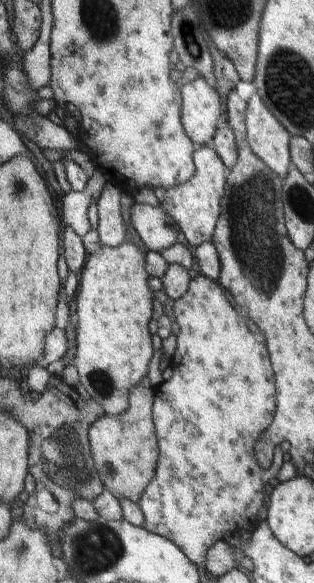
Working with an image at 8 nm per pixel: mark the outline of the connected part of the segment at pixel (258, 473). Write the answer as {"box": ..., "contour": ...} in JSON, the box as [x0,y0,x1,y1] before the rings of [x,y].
{"box":[138,276,284,566],"contour":[[[194,276],[190,278],[184,296],[172,304],[172,312],[180,328],[170,364],[172,376],[156,388],[158,392],[154,390],[152,404],[158,460],[154,478],[144,488],[138,506],[144,516],[144,530],[170,540],[194,566],[202,566],[206,552],[214,542],[222,540],[224,532],[238,534],[240,530],[246,530],[252,534],[258,524],[256,512],[264,504],[266,484],[276,478],[284,462],[280,448],[274,448],[272,464],[266,470],[258,468],[252,458],[254,440],[272,422],[274,378],[264,346],[248,332],[226,290],[206,276]]]}

